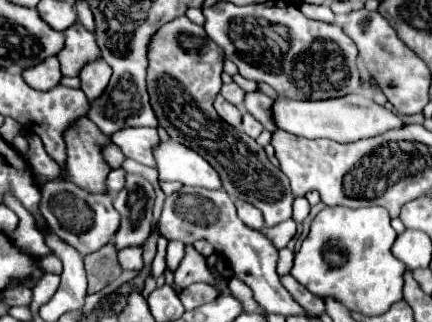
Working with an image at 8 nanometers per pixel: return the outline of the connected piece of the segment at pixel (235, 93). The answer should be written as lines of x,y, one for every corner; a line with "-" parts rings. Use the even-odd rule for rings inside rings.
228,83
228,85
222,85
222,91
220,91
230,103
234,103
234,105
242,105
242,101
244,101
244,91
236,85
236,83

